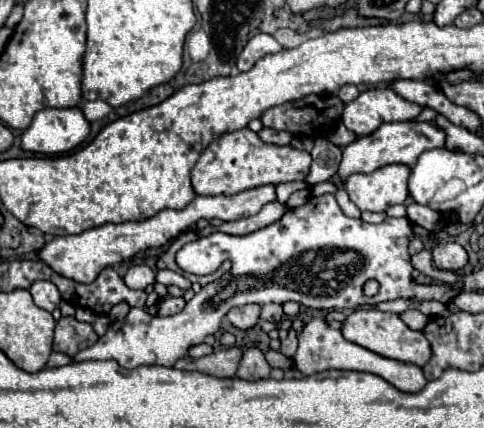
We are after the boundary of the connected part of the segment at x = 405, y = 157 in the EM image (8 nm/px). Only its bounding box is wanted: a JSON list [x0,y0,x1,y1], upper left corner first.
[337,122,443,182]

